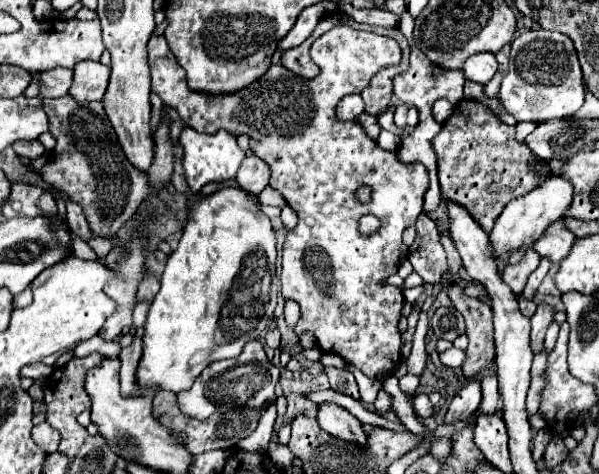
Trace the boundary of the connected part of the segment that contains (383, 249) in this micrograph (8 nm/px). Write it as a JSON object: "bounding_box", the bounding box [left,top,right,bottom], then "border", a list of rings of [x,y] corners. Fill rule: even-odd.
{"bounding_box":[147,24,429,378],"border":[[[347,24],[335,26],[313,42],[313,62],[321,68],[319,76],[307,80],[291,74],[285,66],[271,66],[261,80],[253,86],[245,86],[237,94],[197,94],[189,90],[185,82],[185,70],[177,66],[173,54],[163,36],[153,36],[147,44],[149,66],[151,66],[151,90],[169,106],[173,106],[181,120],[193,128],[207,134],[215,134],[219,128],[231,134],[249,136],[249,148],[257,158],[261,158],[269,170],[269,186],[281,192],[287,204],[297,212],[299,222],[287,232],[283,244],[283,270],[281,270],[281,294],[285,300],[295,300],[301,306],[301,318],[295,324],[295,334],[311,330],[323,352],[335,352],[349,364],[357,366],[365,376],[375,378],[379,372],[393,372],[401,362],[399,356],[399,318],[403,306],[403,294],[397,286],[383,286],[389,274],[397,272],[401,260],[401,234],[407,226],[415,224],[417,216],[423,212],[423,194],[429,186],[429,174],[423,164],[405,164],[395,152],[383,150],[375,140],[371,140],[365,130],[355,122],[337,120],[337,102],[347,94],[359,94],[375,72],[383,66],[397,64],[401,60],[401,50],[393,38],[379,36],[373,32],[353,30]],[[363,186],[371,188],[371,200],[359,202],[355,192]],[[373,214],[381,220],[375,234],[363,236],[359,228],[359,218]]]}

